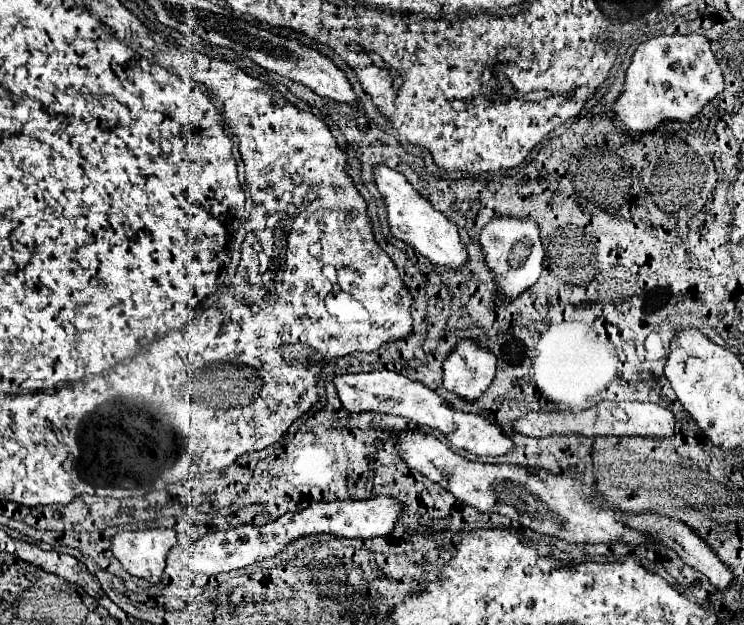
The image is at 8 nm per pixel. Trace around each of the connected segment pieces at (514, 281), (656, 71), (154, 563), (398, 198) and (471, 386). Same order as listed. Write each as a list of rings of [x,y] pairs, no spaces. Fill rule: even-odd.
[[[495,218],[481,230],[479,242],[485,256],[485,266],[495,278],[495,286],[497,286],[497,292],[493,298],[495,302],[497,300],[511,302],[537,282],[545,252],[539,238],[539,226],[533,220]]]
[[[655,36],[641,42],[631,58],[623,94],[613,106],[615,122],[617,128],[631,134],[655,130],[665,118],[689,122],[721,90],[721,68],[717,66],[715,58],[705,52],[705,42],[701,42],[701,36]]]
[[[171,528],[123,530],[111,536],[109,542],[113,556],[129,574],[159,582],[167,552],[177,544],[177,532]]]
[[[383,164],[375,166],[373,174],[375,174],[375,186],[385,204],[391,236],[413,246],[421,256],[425,256],[435,266],[461,270],[463,262],[467,260],[467,254],[459,240],[457,226],[453,222],[449,222],[441,212],[433,210],[433,206],[411,188],[411,184],[407,182],[407,178],[403,174],[399,174]]]
[[[461,338],[443,360],[443,386],[465,398],[477,400],[493,382],[495,354],[479,338]]]

